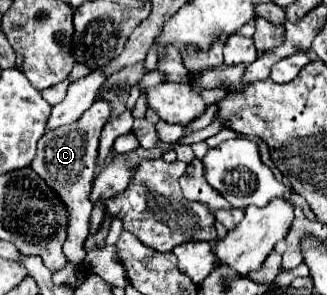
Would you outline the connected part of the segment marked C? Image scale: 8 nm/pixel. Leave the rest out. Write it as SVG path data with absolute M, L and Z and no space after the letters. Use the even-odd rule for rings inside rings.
M95 101L75 123L47 131L37 141L37 155L31 163L31 169L51 187L51 191L59 197L59 201L67 209L67 241L63 245L63 253L75 265L83 263L85 259L83 243L87 239L87 231L89 231L87 225L93 209L89 195L95 179L93 175L95 175L99 137L101 137L103 125L109 119L109 111L111 111L111 105L107 101Z

